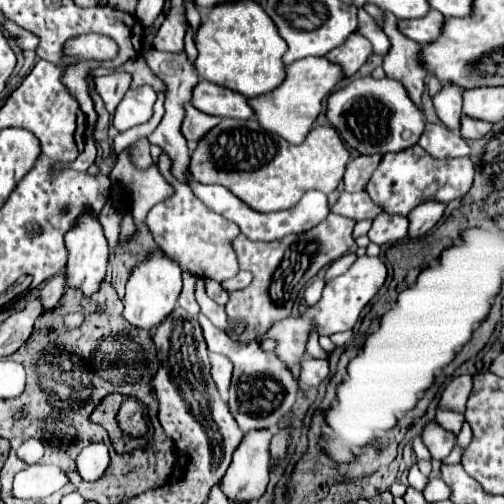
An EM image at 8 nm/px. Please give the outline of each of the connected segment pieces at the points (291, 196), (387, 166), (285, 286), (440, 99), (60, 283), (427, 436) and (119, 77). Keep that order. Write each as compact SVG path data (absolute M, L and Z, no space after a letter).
M255 117L247 121L221 119L221 123L215 129L211 129L199 141L199 147L193 151L191 173L195 175L195 179L199 179L199 183L219 183L223 187L229 187L233 195L237 195L243 203L247 203L255 211L271 213L293 207L303 197L303 193L311 189L331 195L343 179L347 161L349 161L349 149L333 127L313 127L301 145L291 145L285 139L267 133Z
M419 145L407 147L397 153L383 155L377 171L373 173L367 193L375 205L379 205L389 215L403 215L407 217L411 209L415 209L423 201L443 201L449 203L453 199L463 197L473 183L475 167L471 159L433 159L429 153L425 153Z
M329 213L319 225L305 233L287 235L277 241L251 241L245 235L239 235L233 243L233 249L239 259L239 267L253 273L253 281L249 287L241 291L231 291L229 301L225 305L227 317L231 323L245 323L243 333L229 333L233 341L239 343L253 343L261 335L265 335L277 321L291 315L293 303L299 295L299 291L307 285L309 279L313 279L321 267L333 263L341 255L345 255L353 245L353 227L355 221Z
M443 83L441 91L433 97L435 109L439 119L451 129L459 131L459 119L461 119L461 103L463 103L463 89L455 83Z
M59 273L59 275L55 275L53 279L49 279L49 281L45 283L45 287L41 289L43 305L45 305L47 309L53 309L53 307L59 303L59 299L63 297L65 287L67 287L67 275L65 275L65 273Z
M435 419L423 427L423 443L431 451L433 459L445 459L455 447L455 435L445 431Z
M111 73L105 77L95 77L97 93L105 101L105 107L111 115L115 113L115 107L119 105L123 95L127 93L129 85L131 85L131 75L127 75L127 73Z

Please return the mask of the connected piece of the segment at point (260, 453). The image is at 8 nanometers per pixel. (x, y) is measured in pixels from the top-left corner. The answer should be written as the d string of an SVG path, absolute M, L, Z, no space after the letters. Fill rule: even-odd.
M257 429L245 433L223 477L223 489L227 491L227 499L257 501L265 493L269 483L271 437L271 429Z

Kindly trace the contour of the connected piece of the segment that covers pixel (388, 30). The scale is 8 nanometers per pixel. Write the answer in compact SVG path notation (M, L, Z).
M383 11L383 31L391 41L391 49L385 55L383 69L389 79L399 79L407 93L411 95L413 103L421 107L421 95L425 89L425 77L427 69L419 61L421 45L407 39L397 29L397 19L389 11Z

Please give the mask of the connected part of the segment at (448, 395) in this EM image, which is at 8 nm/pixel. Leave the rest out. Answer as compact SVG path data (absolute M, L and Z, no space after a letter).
M467 375L453 377L451 383L445 387L439 403L443 407L449 407L449 409L455 409L455 411L463 413L465 411L465 401L467 401L471 389L473 389L473 377L467 377Z

